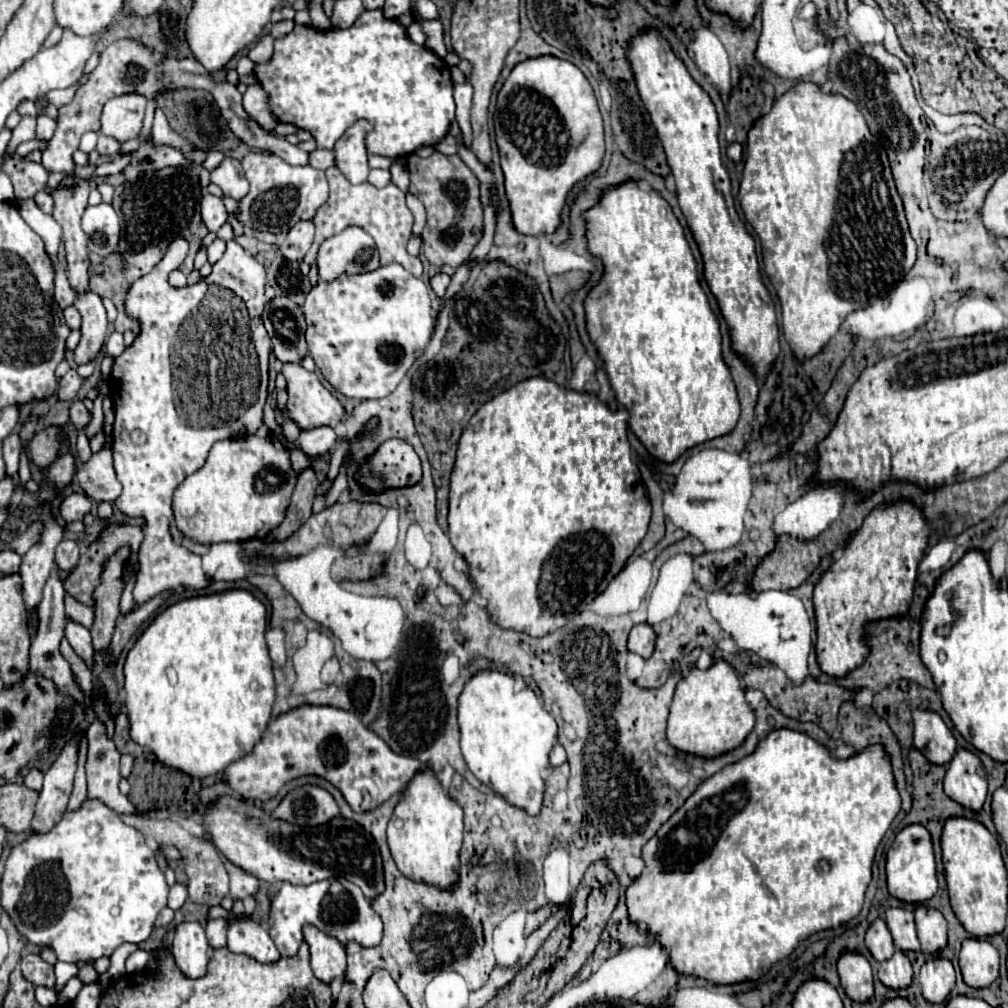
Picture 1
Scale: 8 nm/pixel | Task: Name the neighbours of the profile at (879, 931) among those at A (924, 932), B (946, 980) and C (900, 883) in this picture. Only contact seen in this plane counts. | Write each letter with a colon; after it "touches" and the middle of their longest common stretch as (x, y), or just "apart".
A: apart
B: apart
C: apart

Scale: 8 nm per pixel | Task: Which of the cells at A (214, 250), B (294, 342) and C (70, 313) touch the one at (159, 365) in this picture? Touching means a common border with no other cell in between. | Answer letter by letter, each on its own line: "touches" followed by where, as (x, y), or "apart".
A: touches (222, 255)
B: touches (265, 327)
C: apart

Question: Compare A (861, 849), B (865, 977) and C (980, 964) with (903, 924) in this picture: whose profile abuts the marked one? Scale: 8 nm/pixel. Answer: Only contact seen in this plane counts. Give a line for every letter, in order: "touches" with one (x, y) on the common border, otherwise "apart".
A: apart
B: apart
C: apart

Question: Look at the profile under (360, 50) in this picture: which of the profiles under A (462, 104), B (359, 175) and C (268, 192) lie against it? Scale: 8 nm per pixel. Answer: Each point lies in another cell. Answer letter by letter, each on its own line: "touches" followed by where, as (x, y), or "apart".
A: touches (454, 102)
B: touches (365, 138)
C: touches (322, 148)

